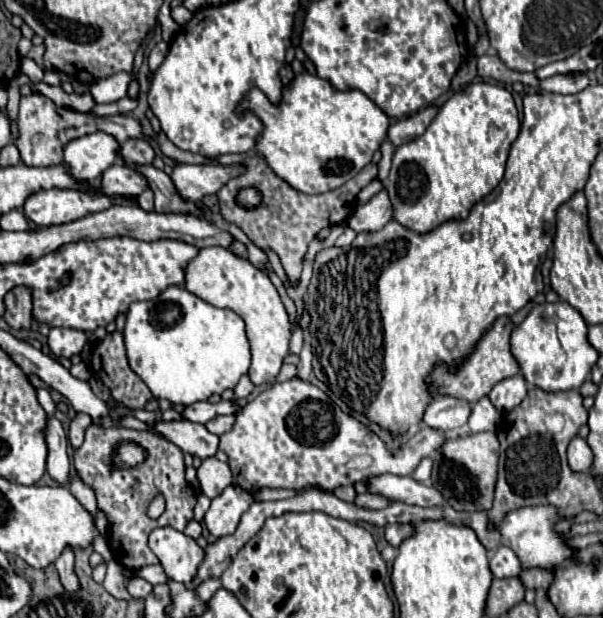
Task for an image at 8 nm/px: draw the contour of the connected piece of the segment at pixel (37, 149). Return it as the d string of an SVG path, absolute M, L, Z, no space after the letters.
M30 94L20 100L20 114L18 114L18 128L20 136L16 140L16 146L20 150L20 158L26 166L58 166L62 162L62 150L70 140L82 138L92 132L106 132L112 134L120 144L128 138L144 138L142 126L138 120L126 114L116 116L94 116L94 114L82 114L76 110L66 110L62 114L52 100L44 98L42 94Z

